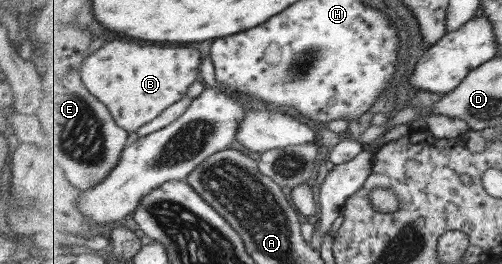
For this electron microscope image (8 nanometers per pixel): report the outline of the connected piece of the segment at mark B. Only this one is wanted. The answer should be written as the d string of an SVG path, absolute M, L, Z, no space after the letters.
M119 38L89 55L80 73L91 94L110 108L118 124L137 134L142 126L157 119L172 104L187 96L189 87L200 76L202 59L197 48Z

